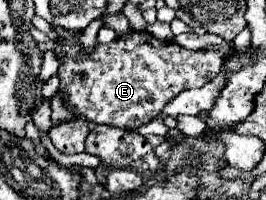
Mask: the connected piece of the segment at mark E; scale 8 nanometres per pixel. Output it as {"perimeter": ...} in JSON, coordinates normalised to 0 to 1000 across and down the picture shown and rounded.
{"perimeter":[[[214,140],[222,180],[222,240],[207,260],[229,290],[222,330],[222,390],[229,430],[222,460],[244,500],[244,530],[282,570],[282,580],[327,580],[335,610],[350,620],[417,620],[447,640],[523,640],[575,590],[605,570],[605,540],[620,540],[628,510],[643,510],[665,470],[680,470],[703,440],[748,440],[778,400],[808,390],[831,360],[838,330],[838,260],[823,250],[703,250],[658,210],[613,210],[568,180],[560,160],[485,160],[477,180],[440,190],[425,220],[365,220],[357,260],[342,280],[305,280],[305,230],[297,230],[297,160],[259,160],[237,140]]]}

